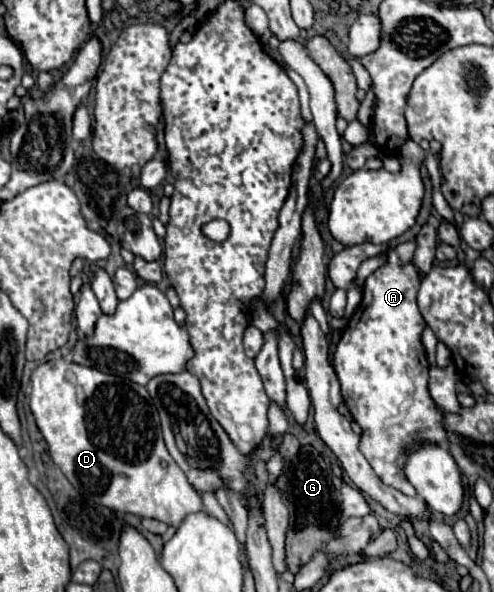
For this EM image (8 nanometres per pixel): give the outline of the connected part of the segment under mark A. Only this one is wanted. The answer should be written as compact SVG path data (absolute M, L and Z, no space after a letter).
M415 243L397 245L387 253L387 265L365 279L359 309L349 319L333 353L343 401L361 427L359 451L385 485L409 497L415 497L415 489L403 471L407 449L421 441L443 447L449 443L443 409L429 395L429 363L421 343L425 321L415 301L421 273L411 263L413 251Z

